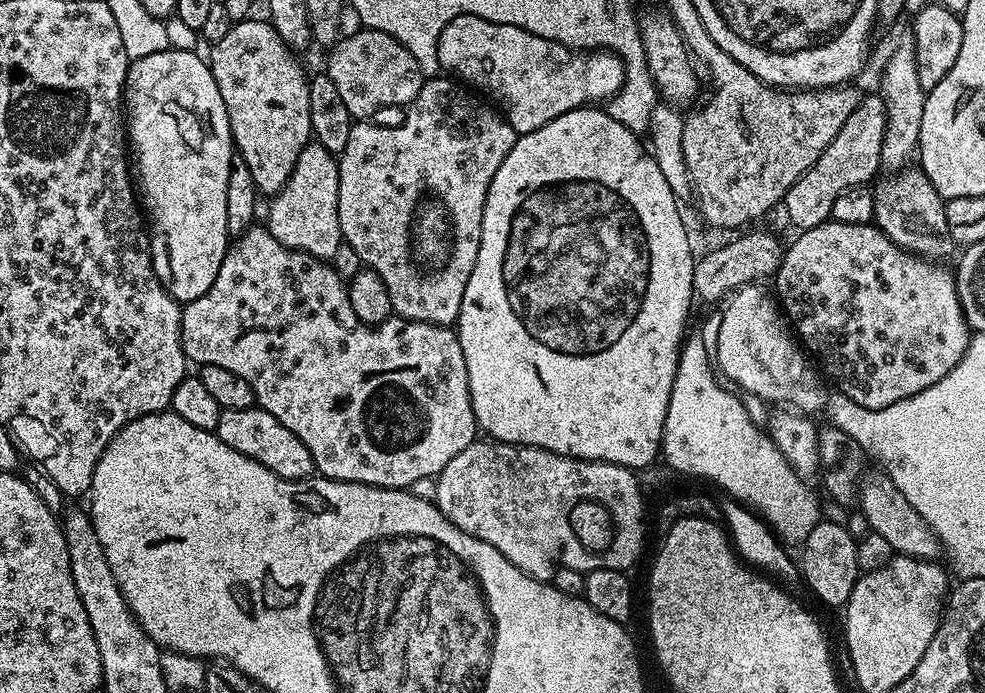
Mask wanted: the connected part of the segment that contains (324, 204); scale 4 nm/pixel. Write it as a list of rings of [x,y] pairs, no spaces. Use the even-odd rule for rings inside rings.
[[[309,142],[298,154],[298,162],[282,190],[271,197],[266,227],[282,246],[293,248],[331,261],[332,255],[342,243],[338,222],[338,182],[340,166],[337,157],[326,146]]]

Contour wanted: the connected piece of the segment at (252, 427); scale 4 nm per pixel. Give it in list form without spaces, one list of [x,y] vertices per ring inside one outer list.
[[[258,406],[247,408],[246,410],[223,410],[218,418],[216,436],[230,446],[238,454],[246,454],[246,458],[254,458],[254,462],[262,462],[274,474],[278,474],[287,480],[306,480],[313,475],[314,465],[310,450],[302,446],[302,438],[298,434],[286,430],[274,414],[262,410]]]

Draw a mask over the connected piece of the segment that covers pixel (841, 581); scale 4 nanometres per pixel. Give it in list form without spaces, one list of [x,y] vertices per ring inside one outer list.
[[[828,518],[821,519],[819,524],[810,530],[810,534],[799,549],[798,567],[802,580],[808,583],[808,588],[824,604],[832,608],[843,609],[848,603],[857,580],[862,573],[858,566],[857,537],[851,536],[840,524]]]

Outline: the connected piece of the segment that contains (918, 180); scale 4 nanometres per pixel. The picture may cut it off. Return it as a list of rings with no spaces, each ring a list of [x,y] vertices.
[[[908,166],[895,173],[891,178],[884,178],[880,185],[875,185],[874,206],[875,225],[905,252],[913,252],[925,260],[943,261],[954,249],[954,241],[948,234],[946,214],[944,213],[945,199],[934,190],[930,178],[919,166]]]

